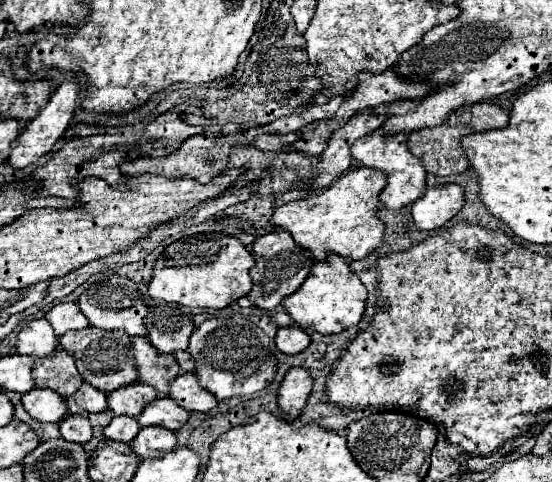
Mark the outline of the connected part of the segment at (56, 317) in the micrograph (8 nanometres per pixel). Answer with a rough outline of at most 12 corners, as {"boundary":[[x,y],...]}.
{"boundary":[[57,303],[45,313],[57,337],[89,327],[77,303]]}

